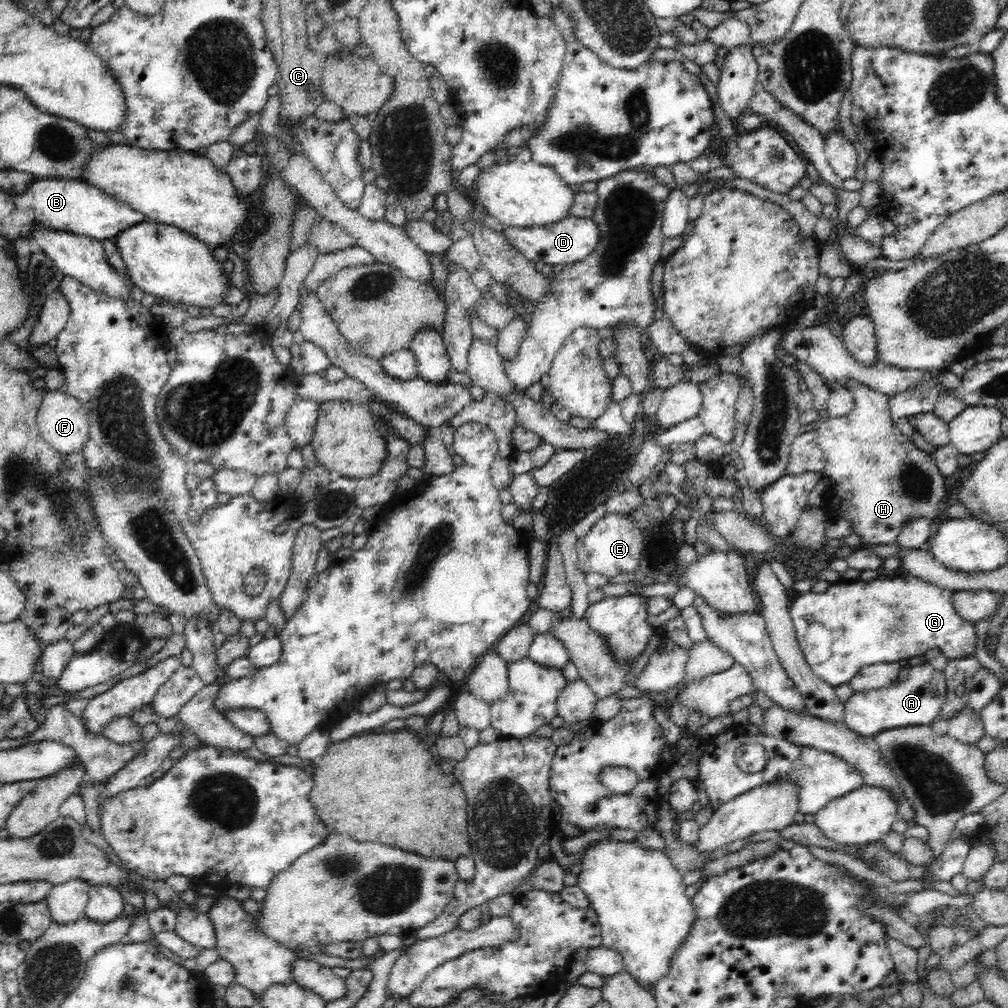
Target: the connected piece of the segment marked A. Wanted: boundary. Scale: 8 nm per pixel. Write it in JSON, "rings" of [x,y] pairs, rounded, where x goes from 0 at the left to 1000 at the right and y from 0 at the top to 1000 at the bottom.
{"rings":[[[922,658],[905,661],[902,671],[897,677],[887,677],[878,683],[851,687],[837,695],[837,716],[842,723],[853,730],[866,732],[869,728],[891,722],[914,719],[924,720],[925,716],[933,712],[940,682],[937,667],[927,665]]]}

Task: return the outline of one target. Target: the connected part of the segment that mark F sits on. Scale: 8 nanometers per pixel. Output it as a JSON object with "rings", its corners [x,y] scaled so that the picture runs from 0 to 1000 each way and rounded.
{"rings":[[[44,388],[41,402],[37,409],[37,424],[41,434],[60,450],[82,449],[88,434],[87,408],[76,395],[58,388]]]}

